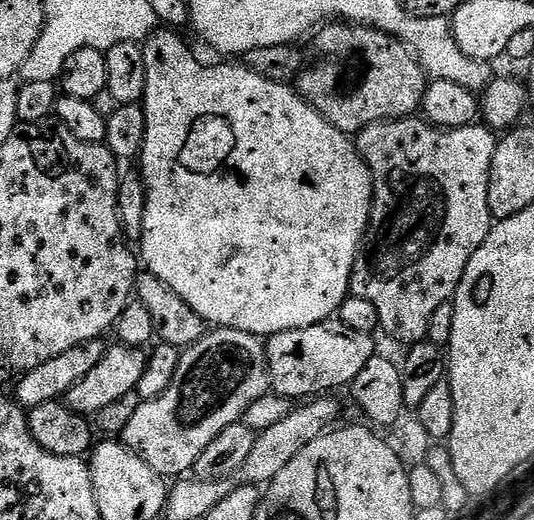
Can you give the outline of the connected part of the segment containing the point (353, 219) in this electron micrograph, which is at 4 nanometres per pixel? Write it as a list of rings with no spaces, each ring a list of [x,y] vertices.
[[[163,30],[163,31],[167,31],[167,32],[157,32],[157,33],[155,33],[155,34],[154,34],[154,36],[153,36],[153,33],[152,33],[152,35],[150,35],[150,36],[149,36],[149,37],[148,37],[148,39],[146,39],[146,40],[145,40],[145,41],[144,41],[144,44],[143,44],[143,51],[144,51],[144,54],[145,54],[145,95],[144,95],[144,97],[143,97],[143,107],[144,107],[144,110],[145,110],[145,141],[144,141],[144,142],[143,142],[143,143],[142,143],[142,144],[141,144],[141,150],[140,150],[140,153],[139,153],[139,161],[140,161],[140,160],[141,160],[141,176],[142,176],[142,178],[143,178],[143,179],[145,179],[145,213],[143,213],[143,214],[142,214],[142,216],[141,216],[141,252],[140,252],[140,248],[139,248],[139,256],[140,256],[140,259],[141,259],[141,260],[142,260],[142,261],[143,261],[143,264],[144,264],[144,267],[145,267],[145,268],[146,268],[146,269],[148,269],[148,271],[149,271],[149,272],[150,272],[150,273],[153,273],[153,274],[154,274],[154,275],[156,275],[156,276],[157,276],[157,277],[158,277],[158,279],[159,279],[159,280],[160,280],[160,281],[161,281],[161,283],[162,283],[162,285],[164,285],[164,286],[165,286],[165,288],[167,288],[167,289],[169,289],[169,290],[170,290],[170,291],[172,291],[172,292],[173,292],[173,294],[174,294],[174,297],[177,297],[177,298],[180,298],[180,299],[182,299],[182,300],[185,300],[185,301],[186,301],[186,303],[188,303],[188,304],[189,304],[189,306],[190,306],[190,308],[191,308],[191,310],[193,310],[193,311],[194,311],[194,312],[195,312],[195,314],[197,314],[197,315],[199,315],[199,316],[201,316],[201,317],[202,317],[202,319],[203,319],[203,320],[204,320],[204,321],[205,321],[205,323],[206,323],[206,325],[209,325],[209,326],[216,326],[216,327],[217,327],[217,328],[234,328],[234,329],[235,329],[235,330],[239,330],[239,331],[240,331],[240,332],[249,332],[249,333],[251,333],[251,335],[253,335],[253,336],[256,336],[256,337],[258,337],[258,338],[266,338],[266,337],[265,337],[265,336],[270,336],[270,338],[276,338],[276,337],[278,337],[278,336],[280,336],[280,335],[282,335],[282,334],[292,334],[292,332],[294,332],[294,330],[295,330],[295,329],[296,329],[296,328],[306,328],[306,327],[307,327],[307,326],[315,326],[315,325],[316,325],[316,324],[322,324],[322,323],[323,323],[323,321],[325,321],[325,320],[327,320],[327,319],[330,319],[330,318],[333,318],[333,317],[336,317],[336,316],[337,316],[337,315],[338,315],[338,312],[339,312],[339,309],[340,309],[340,307],[341,307],[341,304],[342,304],[342,303],[344,303],[344,301],[345,301],[345,299],[346,299],[346,297],[348,297],[348,296],[349,296],[349,295],[350,295],[350,292],[351,292],[351,291],[350,291],[350,287],[349,287],[349,279],[350,279],[350,278],[351,278],[351,274],[352,274],[352,270],[353,270],[353,263],[354,263],[354,262],[355,262],[355,261],[357,261],[357,252],[358,252],[358,251],[359,251],[359,250],[360,250],[360,249],[361,249],[361,240],[362,240],[362,239],[363,239],[363,237],[364,237],[364,236],[365,236],[365,227],[366,227],[366,226],[368,226],[368,224],[369,224],[369,207],[371,207],[371,205],[372,205],[372,204],[373,204],[373,192],[372,192],[372,175],[371,175],[371,173],[370,173],[370,172],[369,172],[369,170],[368,170],[368,167],[367,167],[367,165],[365,165],[365,163],[364,163],[364,161],[362,161],[362,160],[361,160],[361,158],[360,158],[360,155],[359,155],[359,153],[357,153],[357,149],[356,149],[356,147],[355,147],[355,144],[354,144],[354,141],[353,141],[353,140],[352,140],[352,139],[350,139],[350,137],[349,137],[349,136],[348,136],[348,135],[345,135],[345,134],[344,134],[344,133],[342,133],[342,132],[341,132],[341,131],[340,131],[340,130],[339,130],[339,129],[336,129],[336,128],[335,128],[335,126],[333,126],[333,125],[332,125],[332,124],[331,124],[331,122],[329,122],[329,121],[327,121],[327,120],[325,120],[325,119],[324,119],[324,117],[322,117],[322,116],[321,116],[321,115],[320,115],[320,113],[318,113],[318,112],[316,112],[316,110],[314,110],[314,108],[313,108],[313,107],[312,107],[312,105],[310,105],[310,104],[309,104],[309,103],[308,103],[308,102],[307,102],[307,101],[305,101],[305,100],[304,100],[304,98],[303,98],[303,97],[302,97],[302,96],[301,96],[301,95],[300,95],[300,94],[298,94],[298,93],[297,93],[297,92],[296,92],[296,91],[294,91],[294,92],[292,92],[292,90],[291,90],[291,89],[289,89],[289,87],[290,87],[290,85],[289,85],[289,84],[288,84],[288,83],[285,83],[285,82],[278,82],[278,81],[276,81],[276,80],[269,80],[269,79],[267,79],[267,77],[265,77],[265,76],[260,76],[260,75],[259,75],[259,74],[255,74],[255,73],[254,73],[254,72],[252,72],[252,71],[251,71],[251,70],[250,70],[250,68],[247,68],[247,67],[245,67],[245,66],[244,66],[244,65],[243,65],[243,64],[242,64],[242,63],[239,63],[239,62],[237,62],[237,63],[233,63],[233,62],[221,62],[221,63],[225,63],[225,64],[213,64],[213,65],[211,65],[211,66],[210,66],[210,68],[204,68],[204,66],[203,66],[203,65],[201,65],[201,64],[200,64],[200,62],[199,62],[199,61],[197,61],[197,60],[196,60],[196,58],[195,58],[195,57],[193,57],[193,56],[192,56],[192,54],[191,54],[191,53],[189,53],[189,52],[188,52],[188,50],[187,50],[187,49],[185,49],[185,44],[184,44],[184,42],[183,42],[183,41],[181,41],[181,40],[180,40],[180,38],[179,38],[179,37],[177,37],[177,36],[176,36],[176,34],[175,34],[175,33],[173,33],[173,32],[169,32],[169,31],[173,31],[173,30]]]

